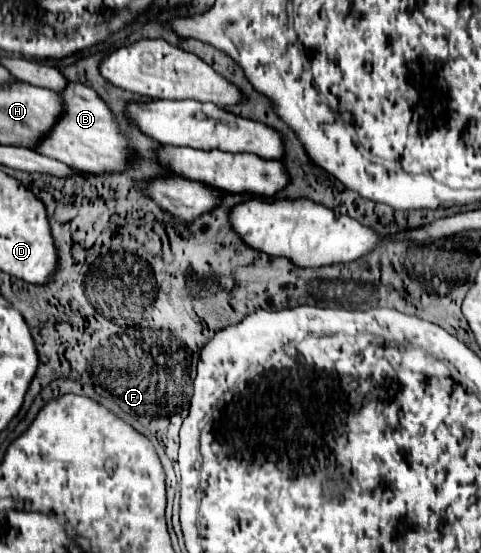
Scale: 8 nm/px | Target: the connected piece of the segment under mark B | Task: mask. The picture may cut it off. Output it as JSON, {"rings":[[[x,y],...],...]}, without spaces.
{"rings":[[[68,82],[66,88],[58,92],[58,96],[62,102],[62,114],[56,118],[54,128],[32,150],[82,172],[126,168],[130,156],[128,142],[120,136],[114,116],[110,114],[108,106],[98,98],[98,94],[80,82]]]}

